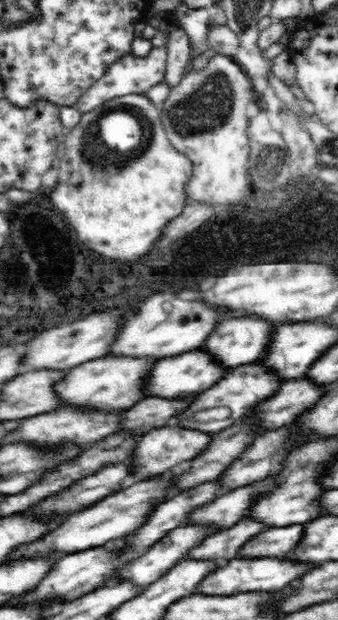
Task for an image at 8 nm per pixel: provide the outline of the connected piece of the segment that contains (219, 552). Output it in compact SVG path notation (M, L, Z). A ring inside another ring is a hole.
M244 520L240 524L236 524L230 530L224 530L222 534L216 534L208 538L204 544L201 543L200 548L196 548L191 553L191 558L194 560L221 560L230 561L234 556L242 551L242 546L246 545L248 540L256 538L258 534L266 532L268 526L262 526L262 522L250 522Z

